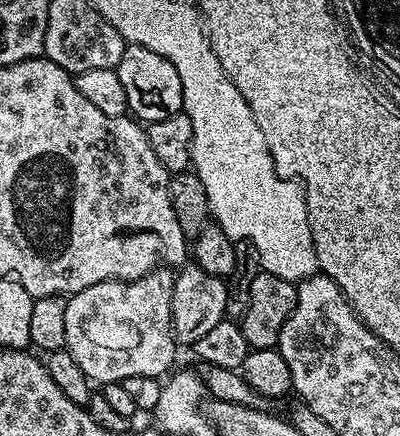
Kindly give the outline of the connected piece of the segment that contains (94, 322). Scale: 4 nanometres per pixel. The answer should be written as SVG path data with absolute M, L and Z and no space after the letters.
M156 268L144 278L132 282L108 280L67 298L65 348L92 383L123 383L129 376L162 379L176 365L174 283L175 274L170 269Z

